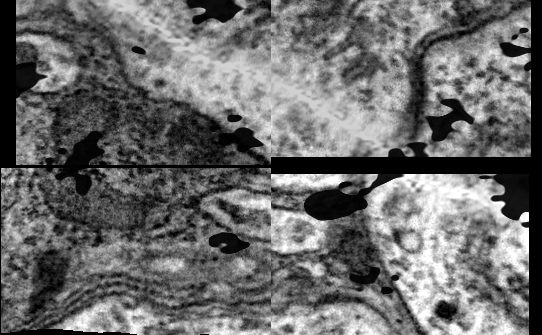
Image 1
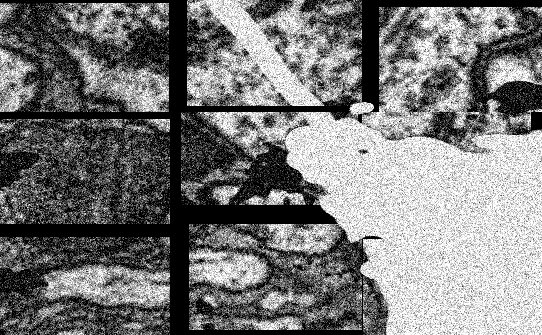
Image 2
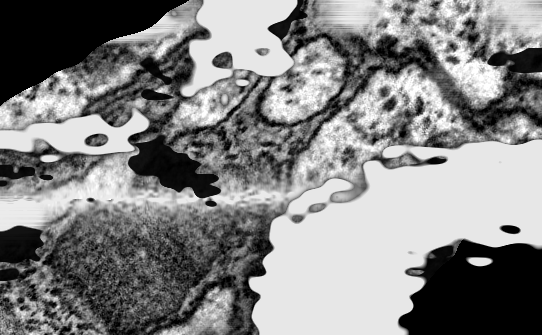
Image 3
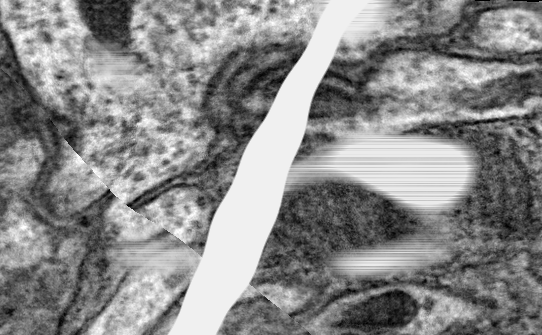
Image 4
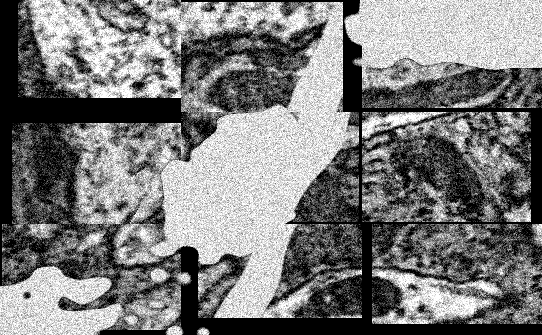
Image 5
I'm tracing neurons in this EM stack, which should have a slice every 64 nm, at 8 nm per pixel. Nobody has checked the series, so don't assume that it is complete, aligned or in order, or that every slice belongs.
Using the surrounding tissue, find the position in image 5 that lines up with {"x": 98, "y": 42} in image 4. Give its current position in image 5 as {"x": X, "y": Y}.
{"x": 111, "y": 4}

